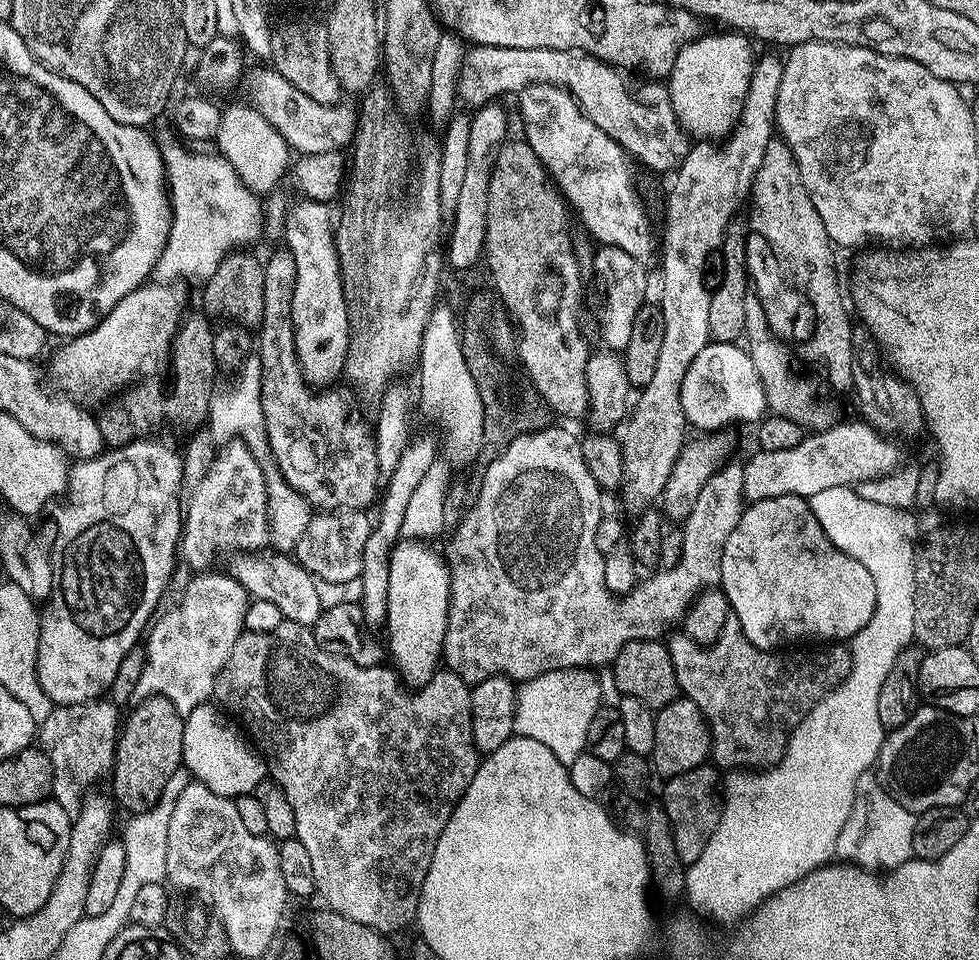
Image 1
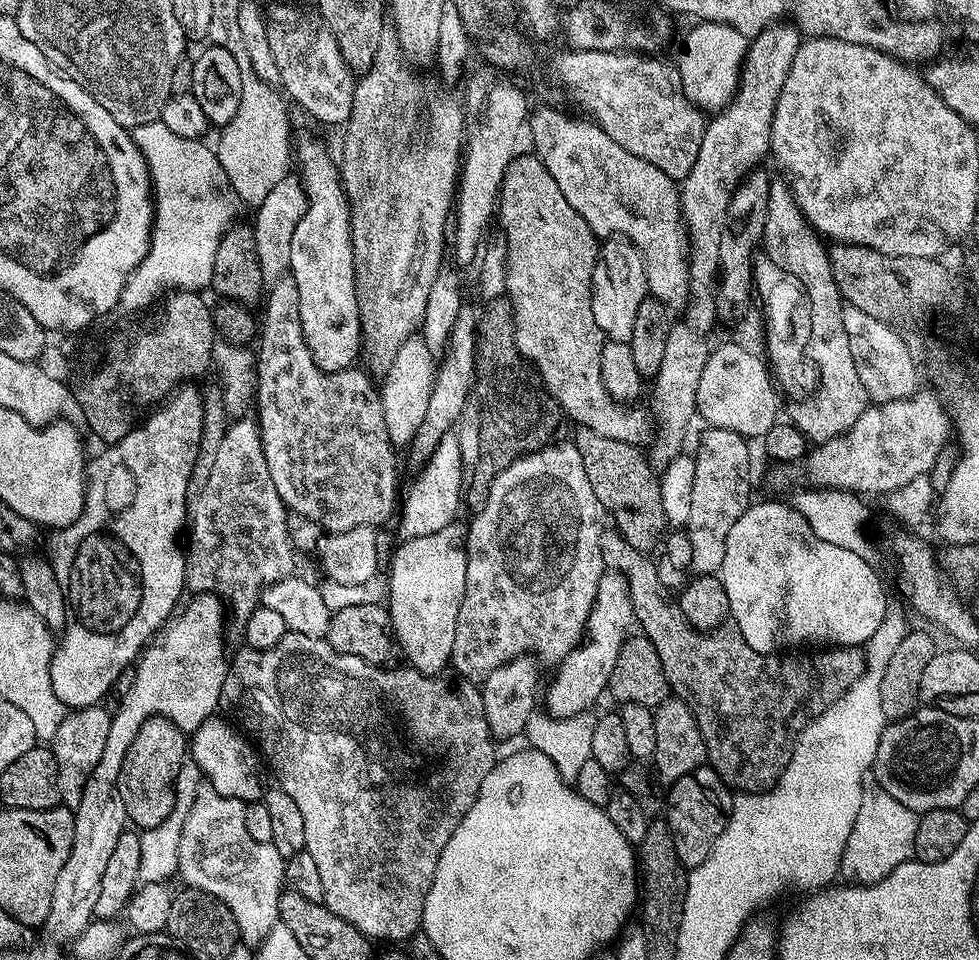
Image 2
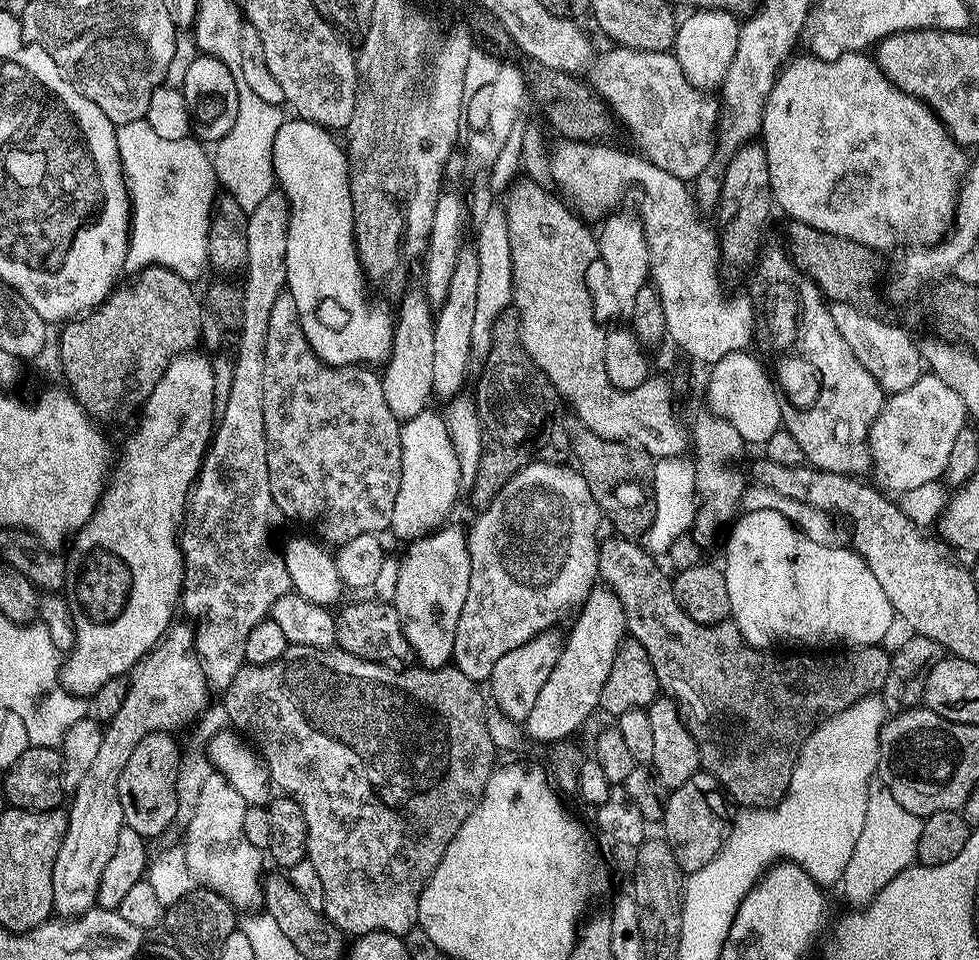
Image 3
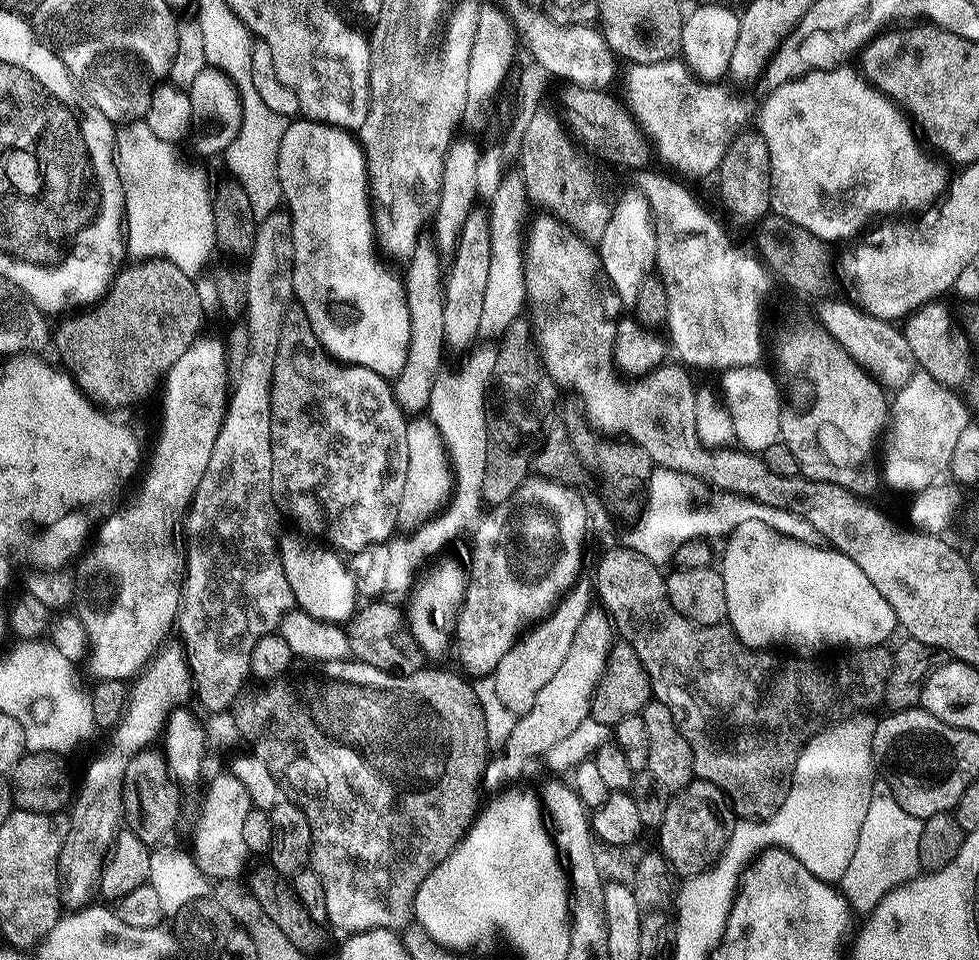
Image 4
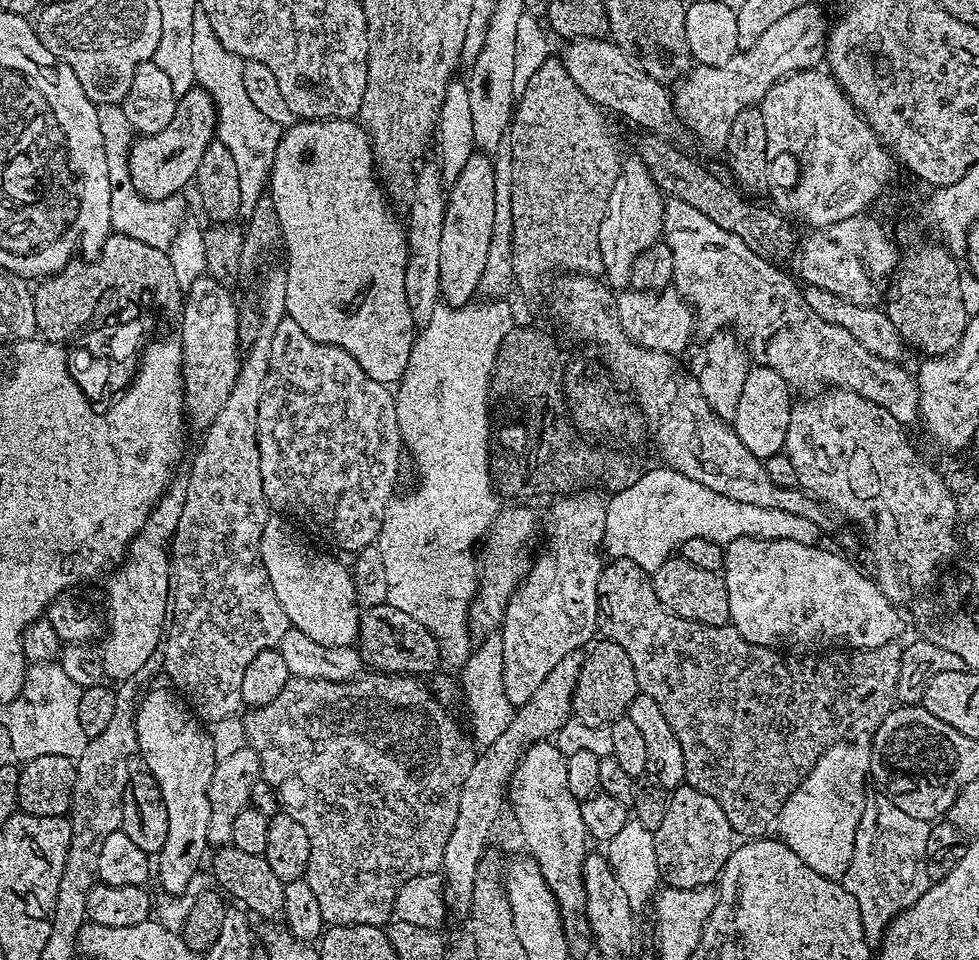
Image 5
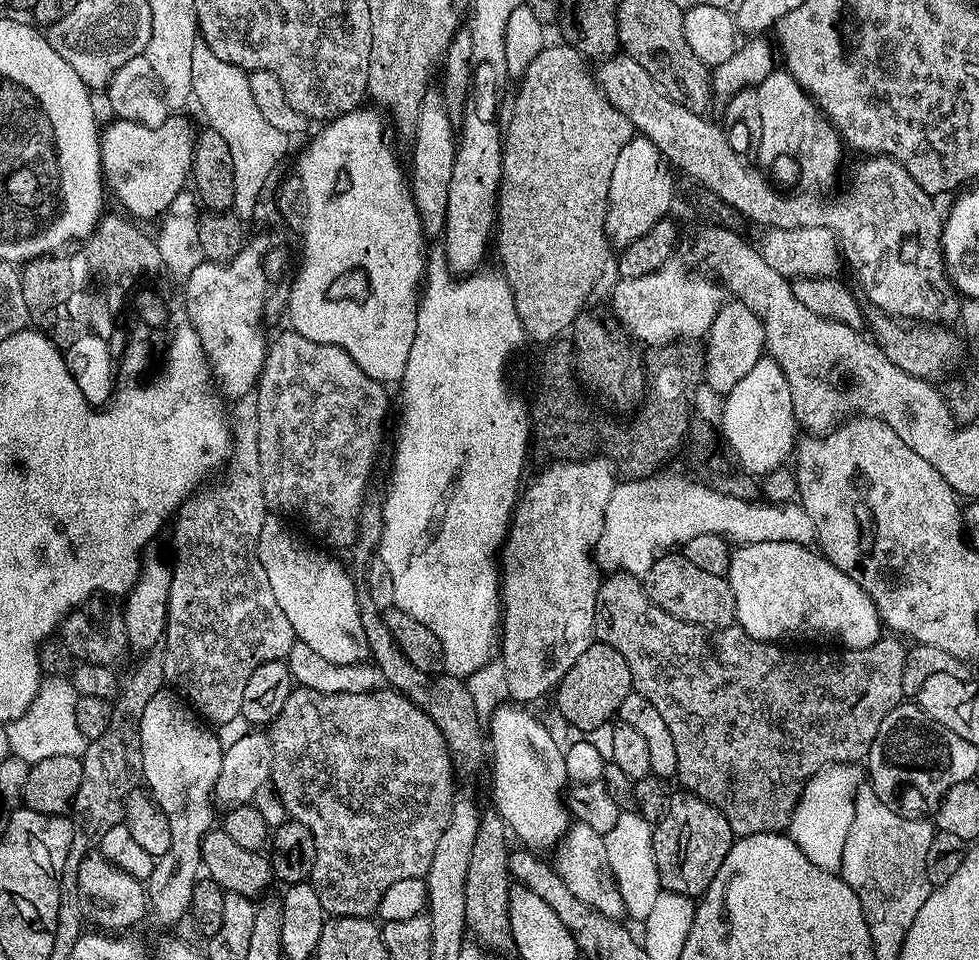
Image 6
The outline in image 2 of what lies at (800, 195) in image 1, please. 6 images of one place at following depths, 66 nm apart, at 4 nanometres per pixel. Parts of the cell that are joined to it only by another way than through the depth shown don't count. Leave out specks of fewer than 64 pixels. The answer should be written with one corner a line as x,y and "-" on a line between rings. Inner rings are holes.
773,179
770,186
770,206
766,210
762,248
770,259
783,270
794,274
806,288
812,313
807,359
815,364
819,376
815,392
807,400
792,406
787,419
798,426
798,430
813,445
825,444
835,436
848,432
850,426
862,418
870,401
866,386
862,386
862,378
858,378
854,354
850,354
850,337
846,335
846,325
842,322
846,301
834,282
828,248
820,233
808,223
791,187
783,179
780,180

